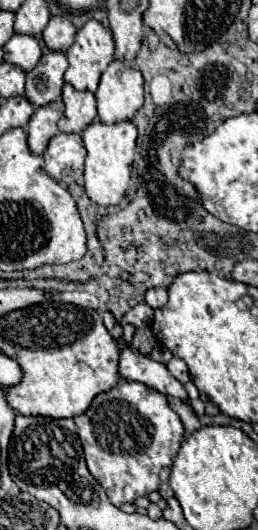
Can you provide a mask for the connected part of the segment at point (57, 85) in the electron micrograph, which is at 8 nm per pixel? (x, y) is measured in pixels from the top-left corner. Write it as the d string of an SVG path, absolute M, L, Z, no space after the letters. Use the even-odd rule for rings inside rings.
M48 52L40 58L40 64L26 74L26 92L24 96L34 106L44 106L62 96L64 72L68 68L66 54Z

